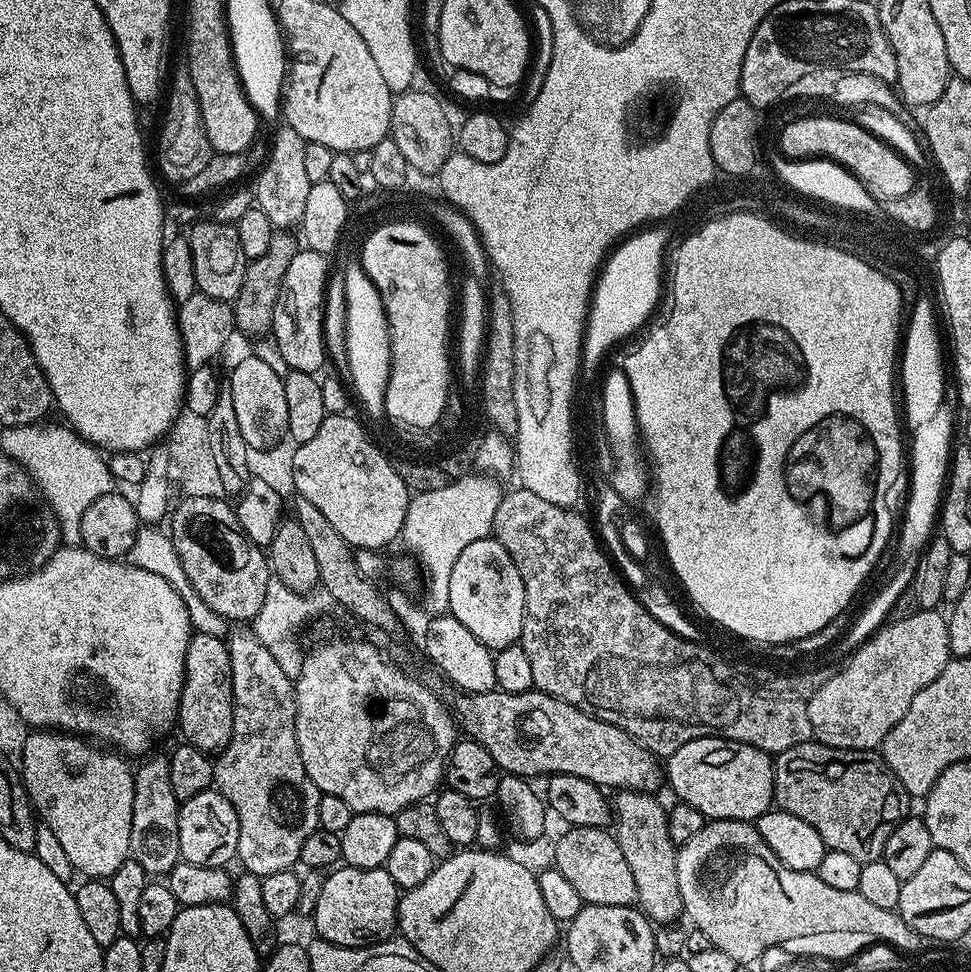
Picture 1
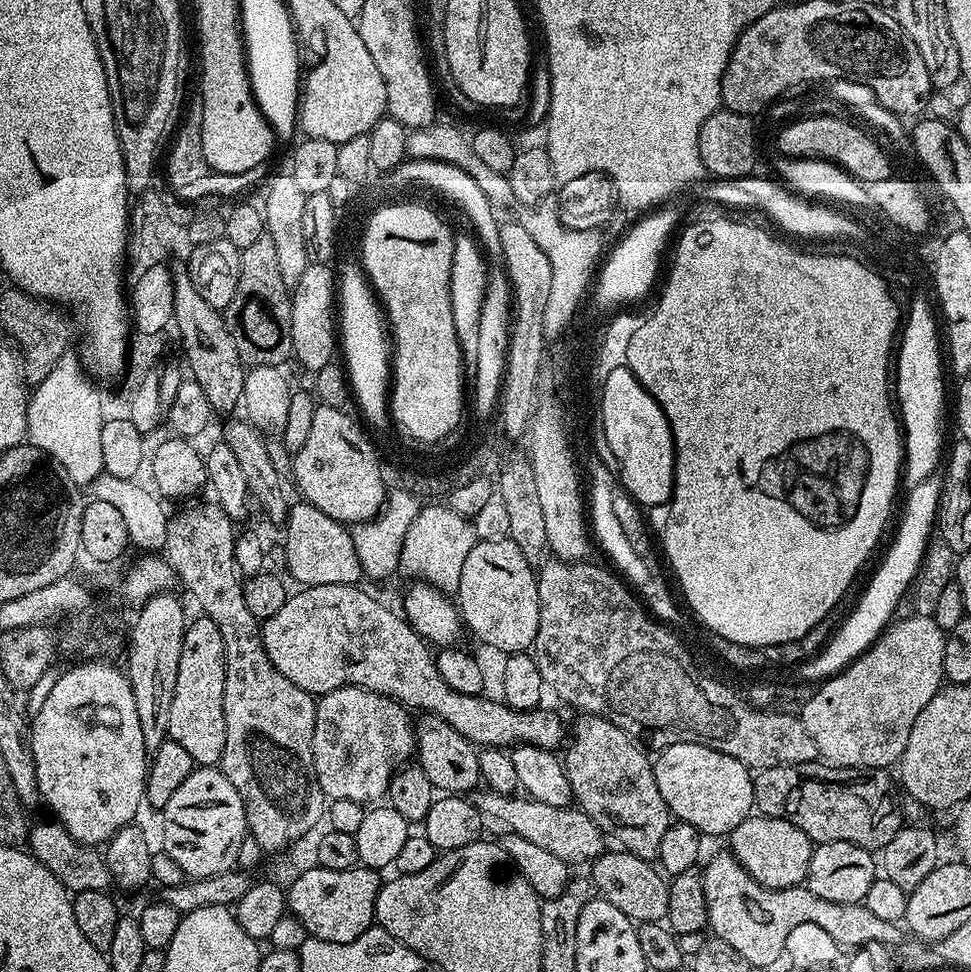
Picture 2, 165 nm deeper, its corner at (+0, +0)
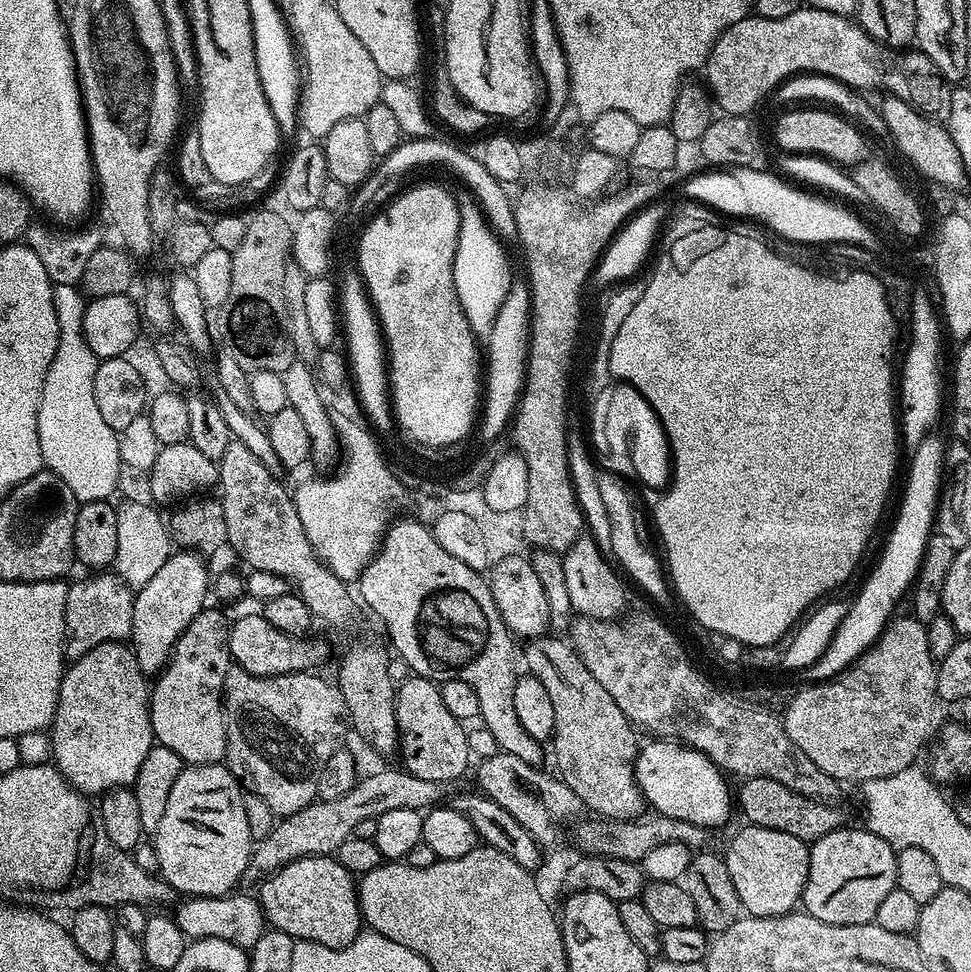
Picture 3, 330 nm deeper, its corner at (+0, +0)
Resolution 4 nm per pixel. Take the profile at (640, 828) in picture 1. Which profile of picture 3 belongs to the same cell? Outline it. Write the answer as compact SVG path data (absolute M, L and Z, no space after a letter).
M545 634L529 639L525 644L528 645L522 648L523 663L525 660L528 663L527 671L538 678L542 686L546 686L546 691L550 693L550 703L554 706L554 730L550 747L556 755L555 771L559 779L570 786L570 790L574 790L581 805L587 811L588 808L592 811L589 813L614 821L637 819L643 813L640 811L645 811L646 808L644 795L636 781L637 729L628 721L626 714L618 710L618 702L614 702L614 698L606 694L602 682L598 682L598 678L594 678L594 674L586 670L581 656L567 639L556 634Z

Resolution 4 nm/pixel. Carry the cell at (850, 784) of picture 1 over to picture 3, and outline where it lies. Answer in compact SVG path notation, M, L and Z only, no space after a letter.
M750 778L739 786L738 812L745 816L748 824L770 830L782 830L782 834L794 834L794 838L811 842L830 834L845 823L844 812L835 808L835 803L806 798L782 786L782 782L774 782L774 778Z

